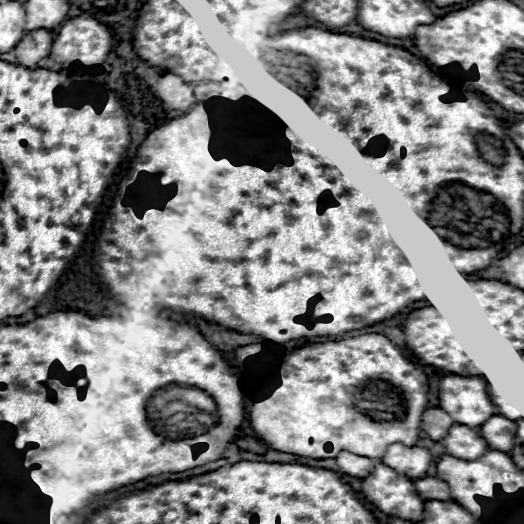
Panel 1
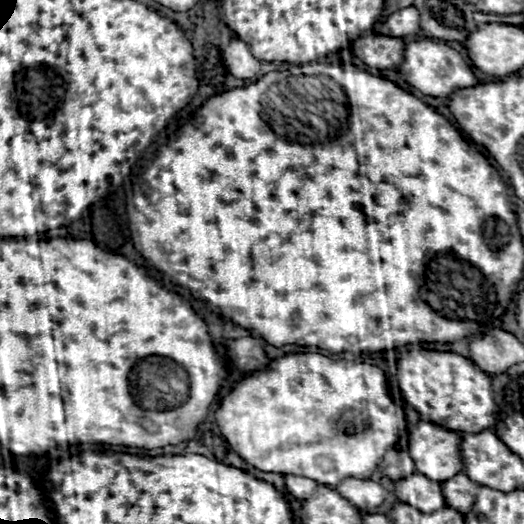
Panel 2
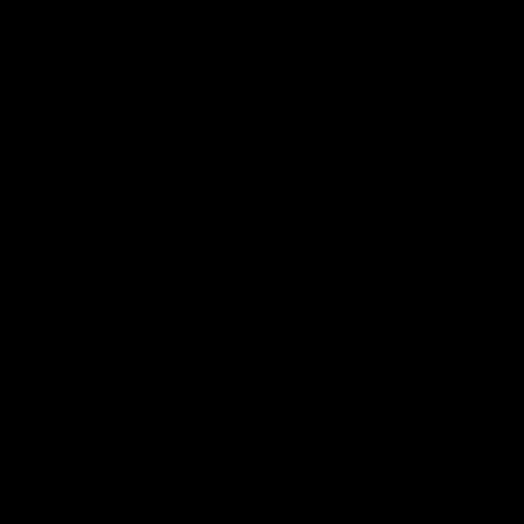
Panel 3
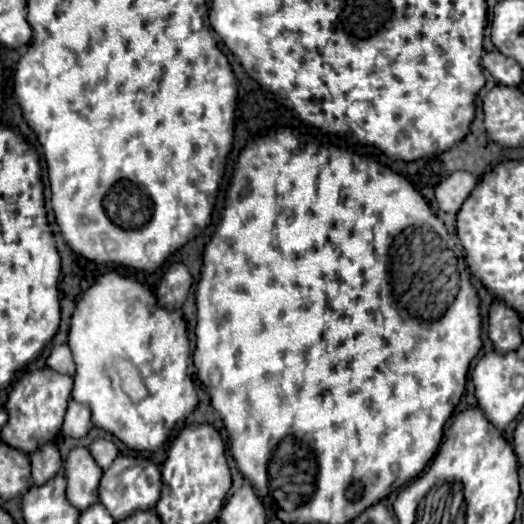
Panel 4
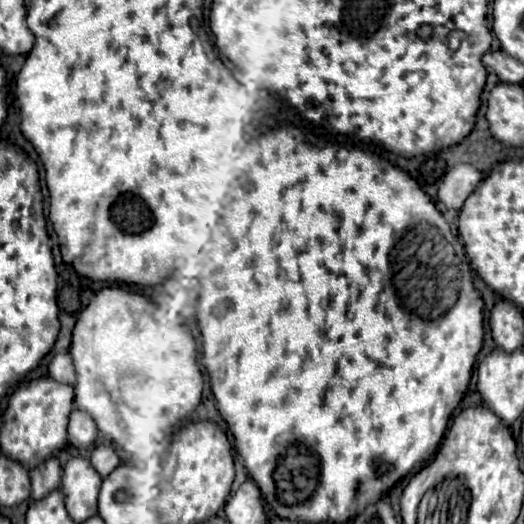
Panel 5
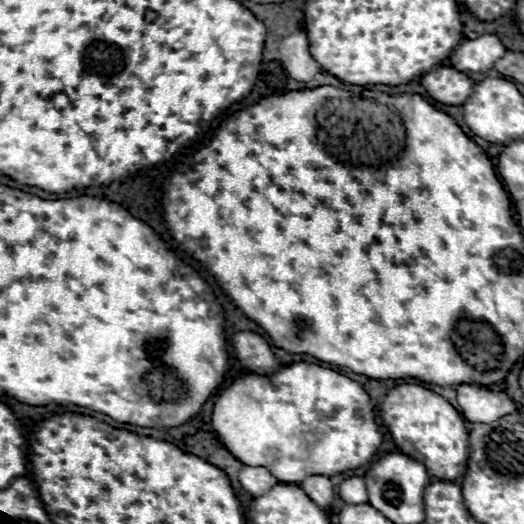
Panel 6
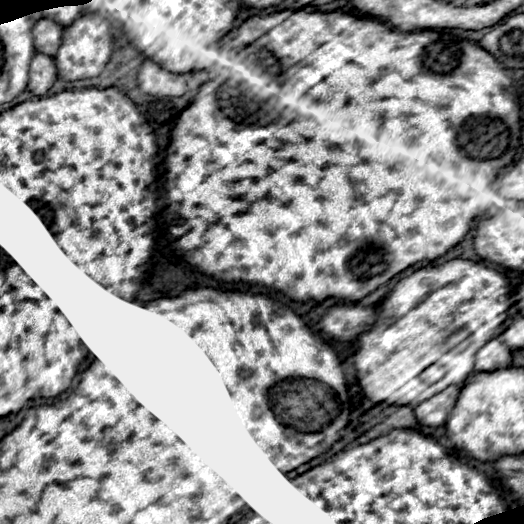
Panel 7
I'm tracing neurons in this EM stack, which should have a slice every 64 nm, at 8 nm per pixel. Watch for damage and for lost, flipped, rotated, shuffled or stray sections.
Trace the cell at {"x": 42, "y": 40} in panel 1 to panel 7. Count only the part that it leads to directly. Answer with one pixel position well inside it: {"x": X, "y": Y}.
{"x": 43, "y": 73}

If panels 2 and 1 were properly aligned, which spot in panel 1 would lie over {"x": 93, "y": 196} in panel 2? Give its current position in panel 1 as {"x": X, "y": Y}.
{"x": 66, "y": 264}

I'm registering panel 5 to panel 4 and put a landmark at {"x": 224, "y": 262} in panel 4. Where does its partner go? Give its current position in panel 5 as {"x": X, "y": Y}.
{"x": 224, "y": 254}

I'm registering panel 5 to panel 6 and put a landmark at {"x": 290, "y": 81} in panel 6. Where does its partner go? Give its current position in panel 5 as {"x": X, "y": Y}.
{"x": 436, "y": 191}

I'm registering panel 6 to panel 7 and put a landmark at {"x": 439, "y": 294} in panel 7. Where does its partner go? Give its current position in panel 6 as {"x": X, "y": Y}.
{"x": 328, "y": 403}

